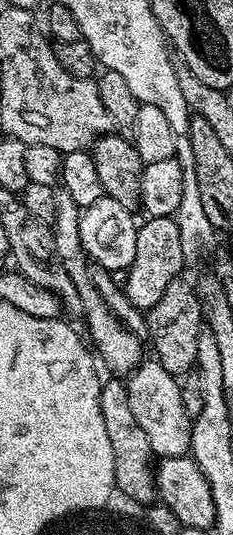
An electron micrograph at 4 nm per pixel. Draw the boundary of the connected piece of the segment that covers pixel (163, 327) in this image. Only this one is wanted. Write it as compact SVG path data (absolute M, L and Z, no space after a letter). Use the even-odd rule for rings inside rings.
M177 278L166 286L162 298L147 309L148 322L147 339L152 339L155 359L168 373L177 378L183 378L187 372L196 368L198 358L198 342L202 339L202 305L199 291L185 278ZM201 328L201 332L200 332Z

